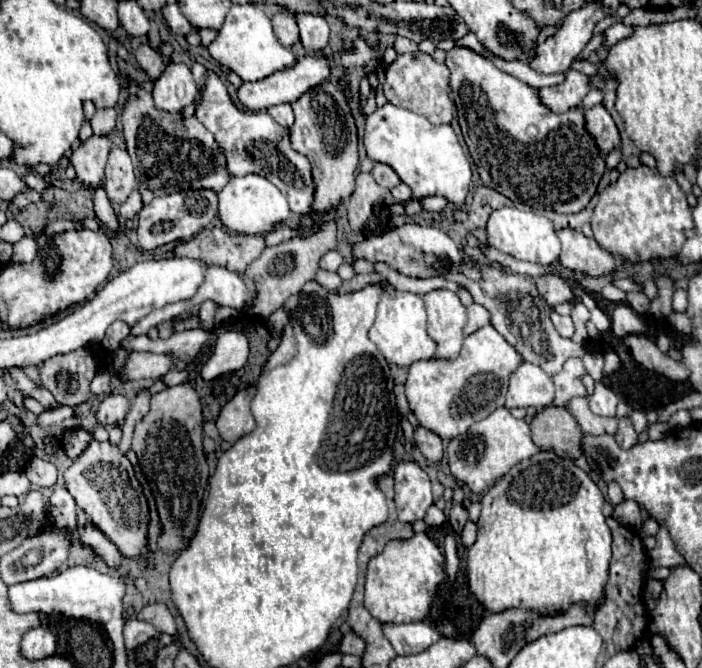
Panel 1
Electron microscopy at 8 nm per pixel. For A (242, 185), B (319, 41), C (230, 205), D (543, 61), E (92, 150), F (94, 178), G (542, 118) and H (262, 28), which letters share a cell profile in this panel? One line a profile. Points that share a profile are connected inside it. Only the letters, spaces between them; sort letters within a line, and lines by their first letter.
A C
B
D
E F
G
H

